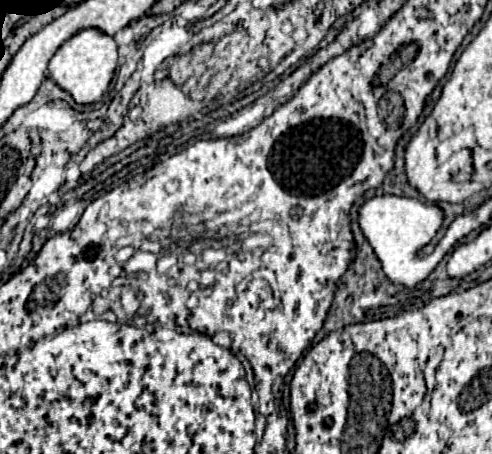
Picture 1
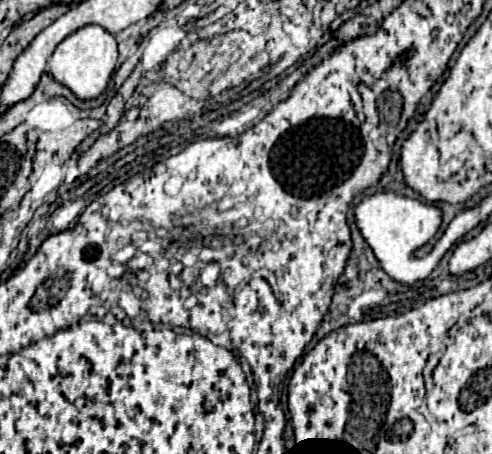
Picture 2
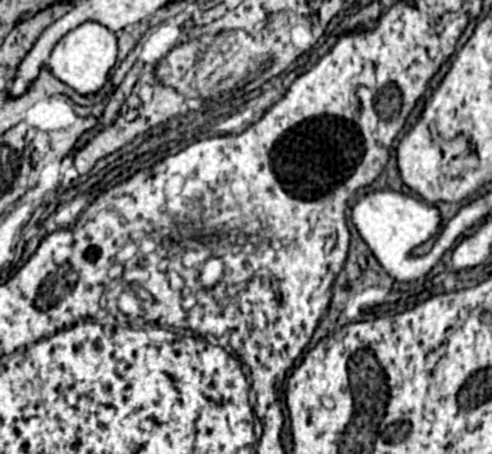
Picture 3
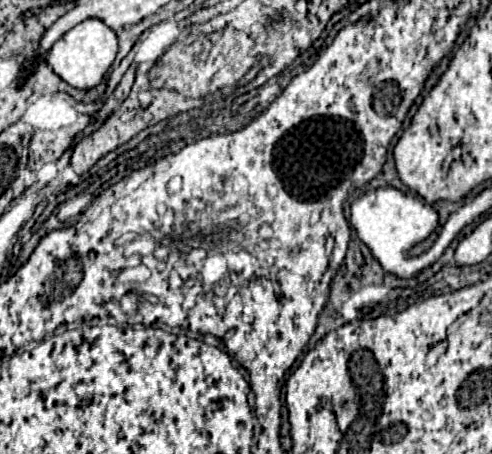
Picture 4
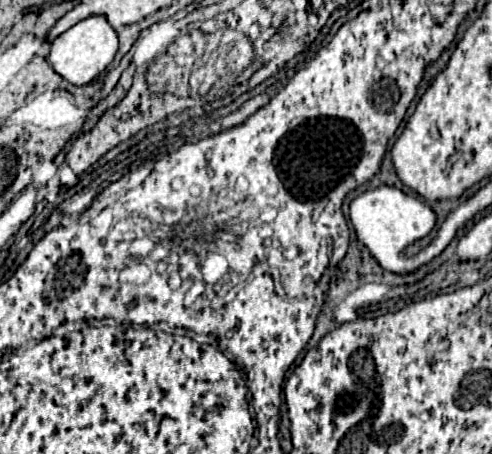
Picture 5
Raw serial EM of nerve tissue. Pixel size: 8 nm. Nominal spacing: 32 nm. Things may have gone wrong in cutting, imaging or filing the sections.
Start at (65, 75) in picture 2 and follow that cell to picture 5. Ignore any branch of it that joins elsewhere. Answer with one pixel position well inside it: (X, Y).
(86, 51)

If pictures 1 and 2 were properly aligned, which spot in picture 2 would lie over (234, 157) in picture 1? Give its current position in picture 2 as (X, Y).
(234, 157)

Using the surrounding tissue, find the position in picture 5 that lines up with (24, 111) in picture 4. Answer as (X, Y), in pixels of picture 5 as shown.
(24, 111)

